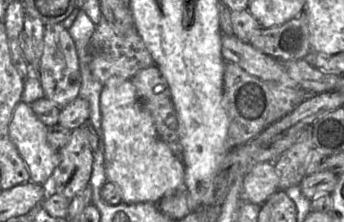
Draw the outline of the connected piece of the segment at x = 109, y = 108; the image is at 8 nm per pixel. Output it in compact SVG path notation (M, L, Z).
M114 76L103 84L100 94L100 112L107 180L116 184L123 203L157 203L164 196L184 188L184 164L158 135L153 118L139 100L131 79Z

